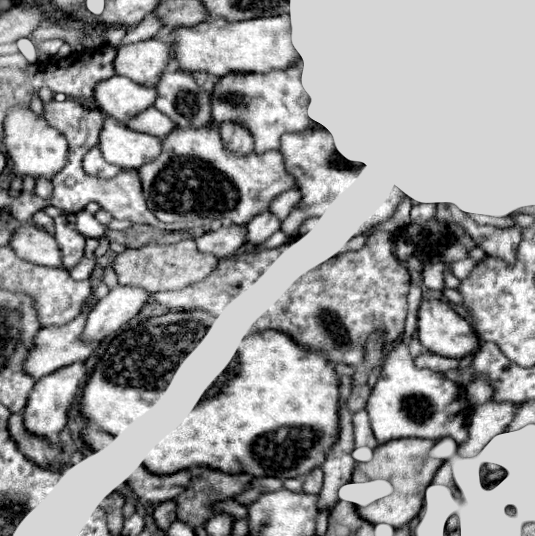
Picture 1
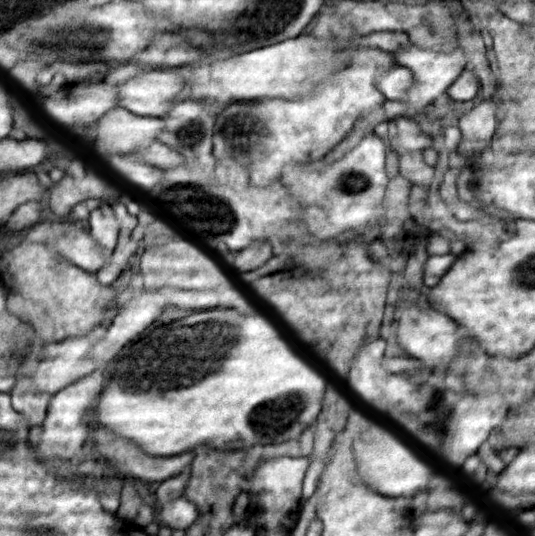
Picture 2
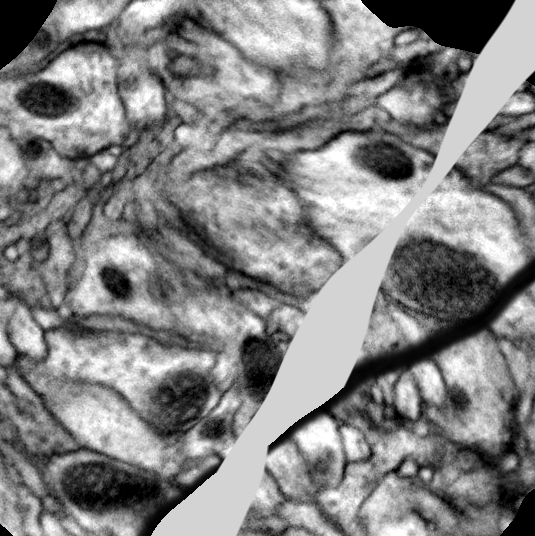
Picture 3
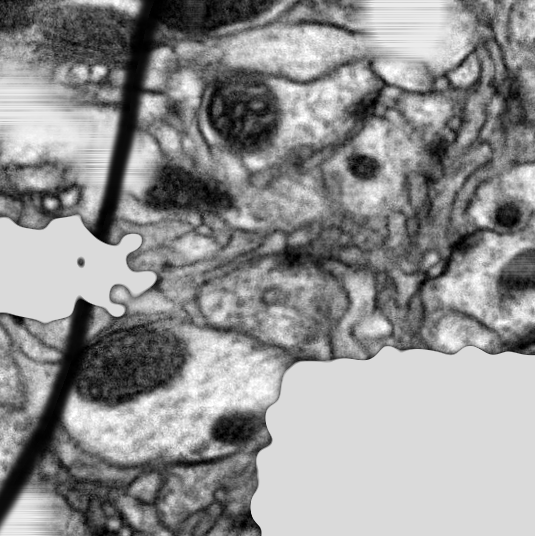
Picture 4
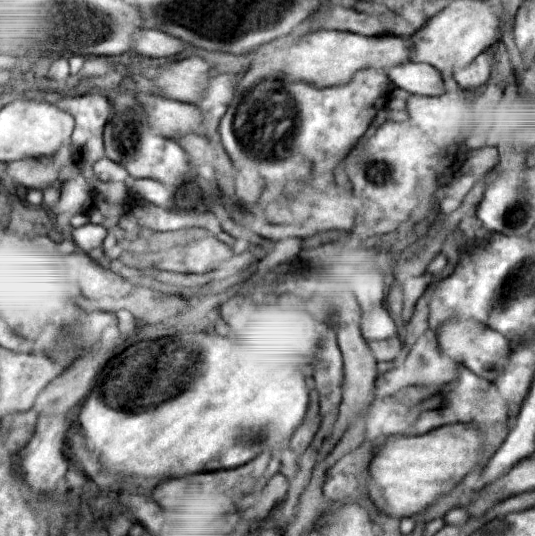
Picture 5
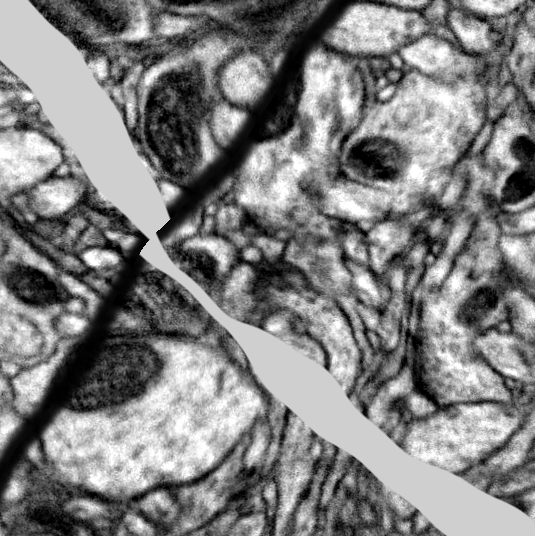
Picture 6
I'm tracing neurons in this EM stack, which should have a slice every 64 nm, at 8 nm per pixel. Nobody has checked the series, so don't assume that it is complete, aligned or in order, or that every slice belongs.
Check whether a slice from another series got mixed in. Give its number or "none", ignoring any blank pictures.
none

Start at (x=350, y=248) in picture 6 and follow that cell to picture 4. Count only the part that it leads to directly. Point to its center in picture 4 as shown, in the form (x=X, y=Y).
(x=362, y=289)

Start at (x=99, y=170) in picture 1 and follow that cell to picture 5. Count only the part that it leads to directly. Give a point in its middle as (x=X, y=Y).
(x=106, y=170)

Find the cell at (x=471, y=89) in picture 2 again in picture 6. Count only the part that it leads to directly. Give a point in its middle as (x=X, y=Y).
(x=474, y=33)

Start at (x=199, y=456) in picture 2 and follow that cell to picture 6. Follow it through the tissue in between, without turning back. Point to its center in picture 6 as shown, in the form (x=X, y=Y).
(x=199, y=503)

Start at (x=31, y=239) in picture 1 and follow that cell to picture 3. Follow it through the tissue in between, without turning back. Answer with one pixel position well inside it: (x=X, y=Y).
(x=427, y=376)

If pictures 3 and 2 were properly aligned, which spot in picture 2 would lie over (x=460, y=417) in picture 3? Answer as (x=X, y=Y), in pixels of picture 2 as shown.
(x=50, y=247)

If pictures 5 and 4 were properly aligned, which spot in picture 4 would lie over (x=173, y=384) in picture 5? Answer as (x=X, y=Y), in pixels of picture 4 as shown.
(x=148, y=375)

